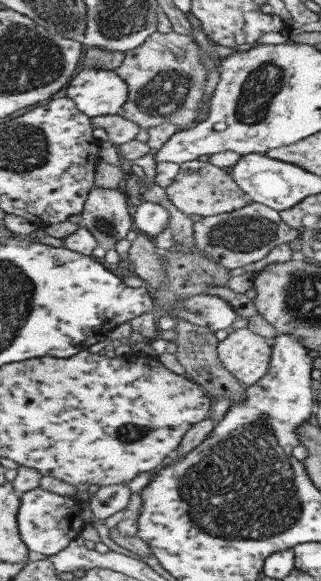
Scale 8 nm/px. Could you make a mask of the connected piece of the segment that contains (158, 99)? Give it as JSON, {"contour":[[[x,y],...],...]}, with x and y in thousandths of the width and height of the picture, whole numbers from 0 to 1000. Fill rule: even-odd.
{"contour":[[[542,53],[489,55],[433,83],[396,90],[383,110],[361,122],[393,138],[402,174],[371,198],[283,201],[283,213],[321,220],[340,241],[374,251],[421,241],[439,222],[464,224],[526,210],[573,222],[617,210],[651,120],[632,110],[632,90],[601,64]]]}

